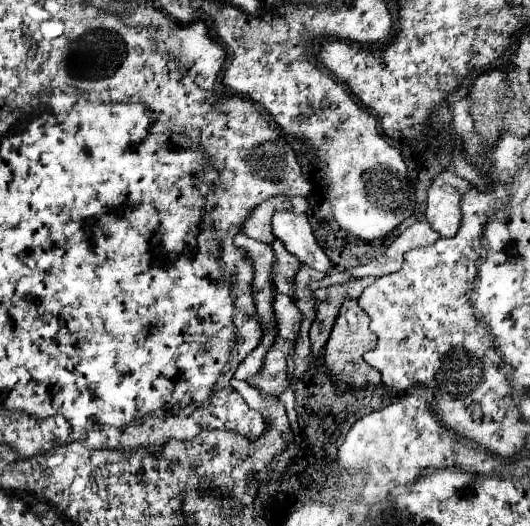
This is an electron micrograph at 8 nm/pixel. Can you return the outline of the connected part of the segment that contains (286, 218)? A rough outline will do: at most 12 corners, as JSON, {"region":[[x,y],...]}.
{"region":[[280,210],[274,236],[306,266],[320,272],[332,262],[316,244],[304,214]]}

